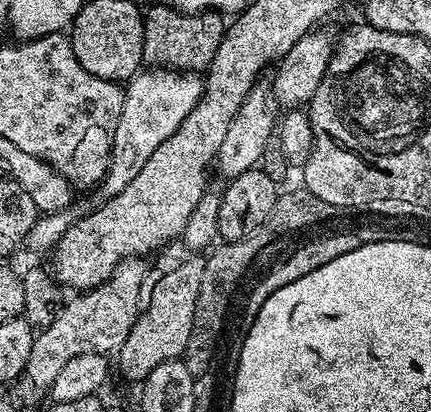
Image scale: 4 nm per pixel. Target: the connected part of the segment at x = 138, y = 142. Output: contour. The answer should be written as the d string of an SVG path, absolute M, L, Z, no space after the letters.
M149 68L135 74L126 85L125 100L116 124L112 140L112 152L109 157L108 172L90 189L86 198L74 199L72 205L59 212L40 215L28 236L25 238L26 251L50 253L67 232L71 224L77 223L83 216L98 211L112 197L119 195L142 171L151 158L151 153L174 134L179 124L186 119L187 113L201 99L204 81L193 72Z

